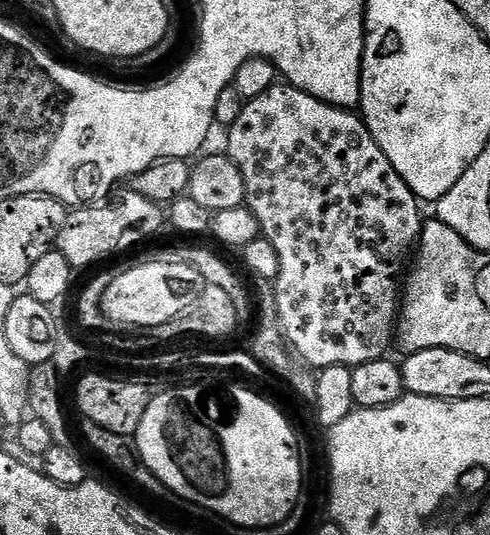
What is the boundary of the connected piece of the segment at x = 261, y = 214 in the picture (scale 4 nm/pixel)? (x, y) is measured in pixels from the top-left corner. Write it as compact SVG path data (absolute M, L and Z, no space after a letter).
M278 82L274 87L264 90L260 98L245 101L240 116L236 118L236 122L232 122L225 134L227 134L225 155L229 156L232 162L236 162L240 174L244 174L245 207L249 208L256 218L259 233L265 240L272 242L280 258L280 274L277 280L273 281L274 297L278 306L278 317L282 323L282 332L298 359L314 370L328 366L344 366L352 370L364 362L383 359L389 353L386 351L392 348L392 341L396 336L396 321L400 311L400 285L403 283L408 261L415 251L418 235L422 233L424 215L422 216L421 210L418 209L420 207L418 197L404 182L404 178L400 178L392 162L388 162L384 150L380 150L376 138L372 138L361 115L312 98L312 94L293 88L291 84Z

